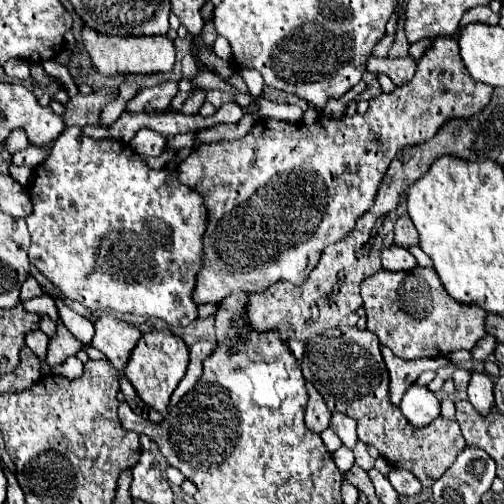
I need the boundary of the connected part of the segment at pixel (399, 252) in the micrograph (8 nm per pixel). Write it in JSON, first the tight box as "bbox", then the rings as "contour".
{"bbox":[380,245,416,271],"contour":[[[398,245],[380,249],[380,259],[382,259],[382,269],[386,271],[410,271],[416,267],[416,259],[408,253],[408,249]]]}

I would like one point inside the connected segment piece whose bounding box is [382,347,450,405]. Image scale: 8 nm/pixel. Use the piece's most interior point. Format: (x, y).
(402, 373)

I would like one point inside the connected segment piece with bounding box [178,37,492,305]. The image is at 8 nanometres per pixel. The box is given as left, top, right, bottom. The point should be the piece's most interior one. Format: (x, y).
(275, 198)

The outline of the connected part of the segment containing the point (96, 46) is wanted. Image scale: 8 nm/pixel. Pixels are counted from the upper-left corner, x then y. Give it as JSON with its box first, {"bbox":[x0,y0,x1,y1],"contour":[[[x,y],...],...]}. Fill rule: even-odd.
{"bbox":[82,27,174,75],"contour":[[[82,27],[82,43],[92,59],[92,65],[102,75],[116,73],[156,73],[170,71],[174,65],[174,45],[168,37],[106,37],[106,33],[96,33]]]}

